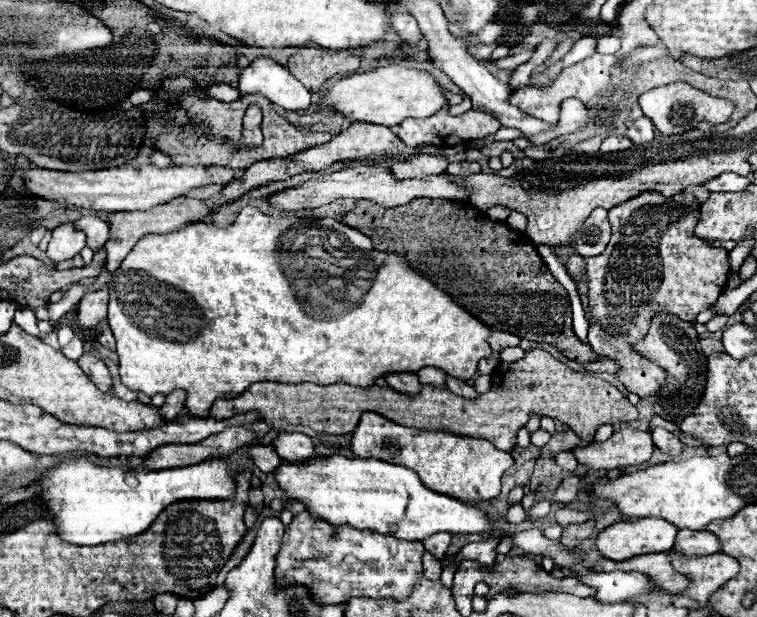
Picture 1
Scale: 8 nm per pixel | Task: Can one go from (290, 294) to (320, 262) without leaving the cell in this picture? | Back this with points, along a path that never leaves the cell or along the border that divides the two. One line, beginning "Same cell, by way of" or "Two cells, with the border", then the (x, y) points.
Same cell, by way of (308, 278)

